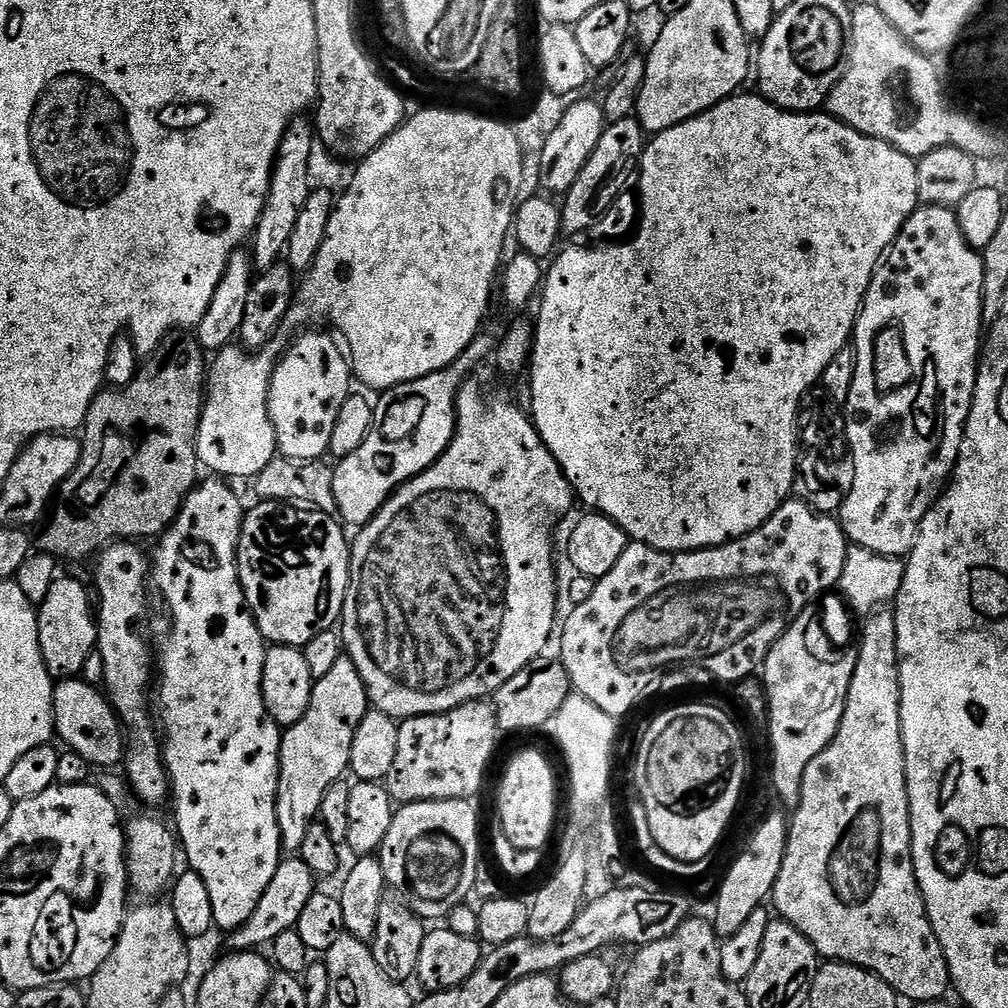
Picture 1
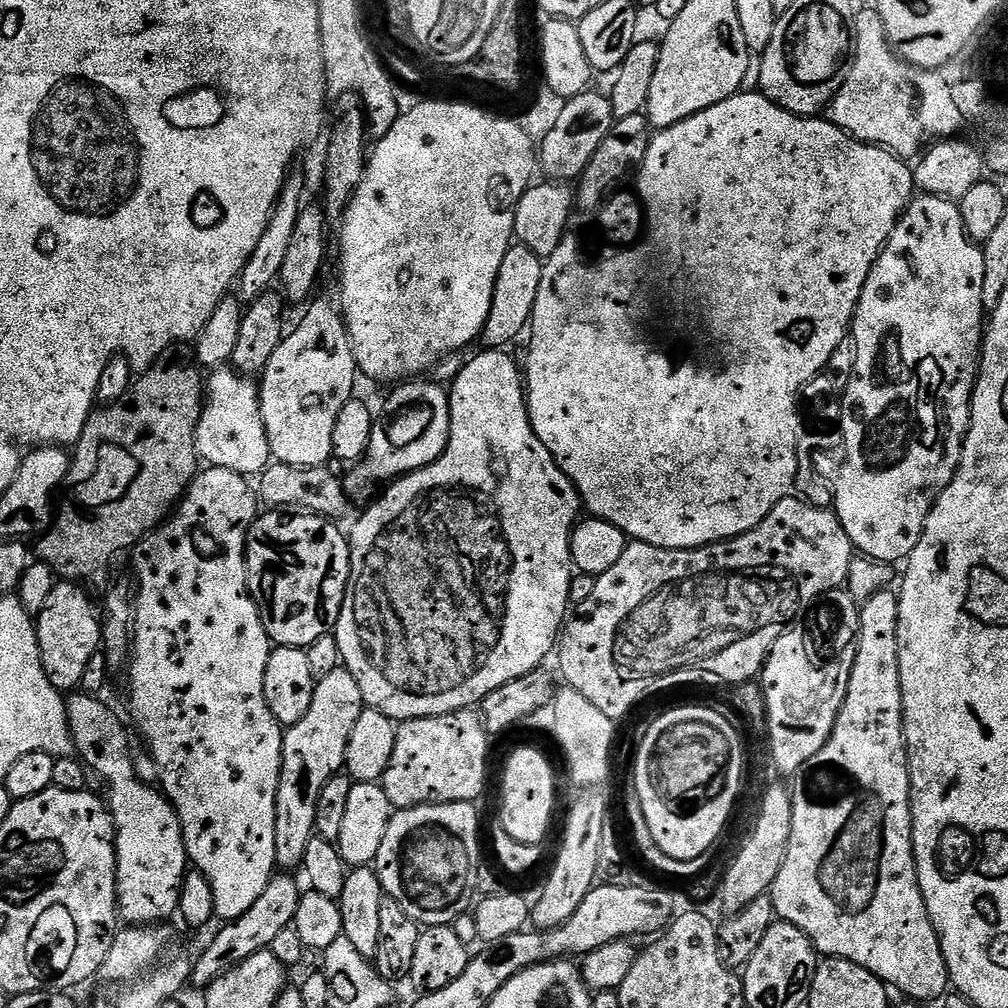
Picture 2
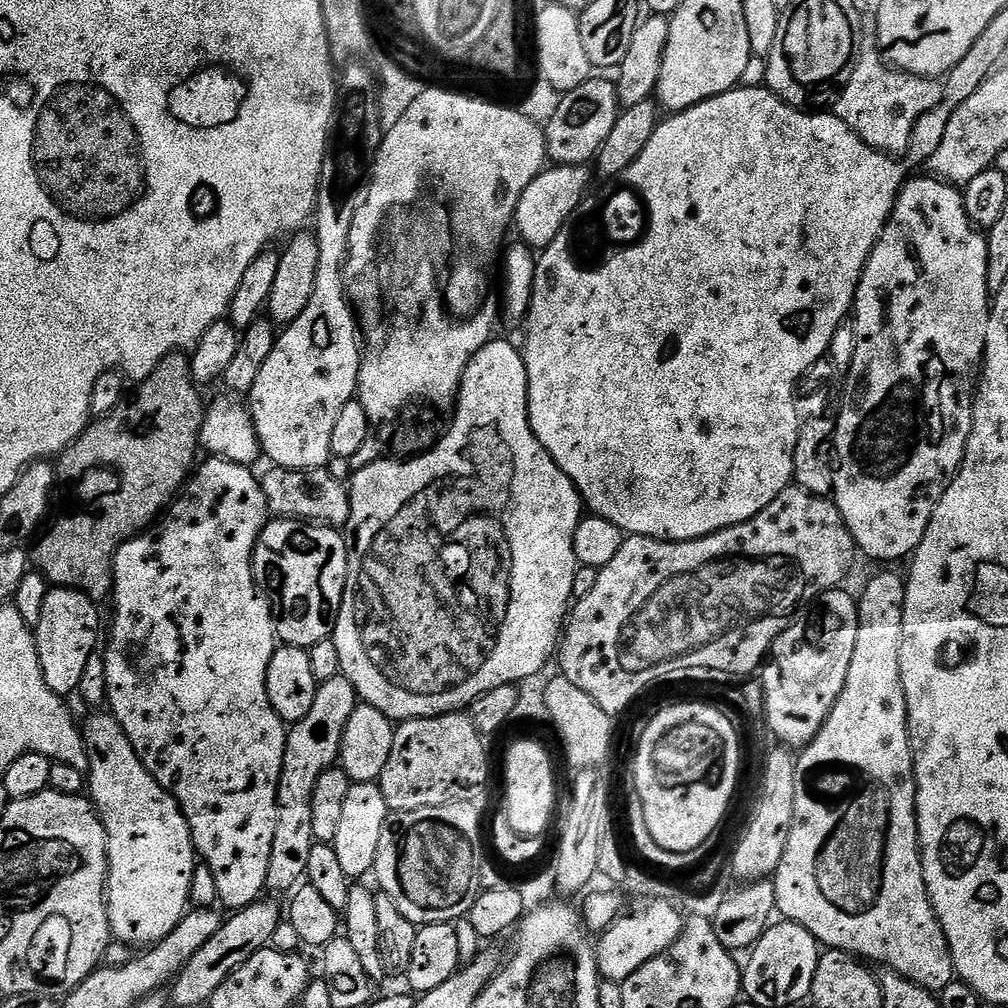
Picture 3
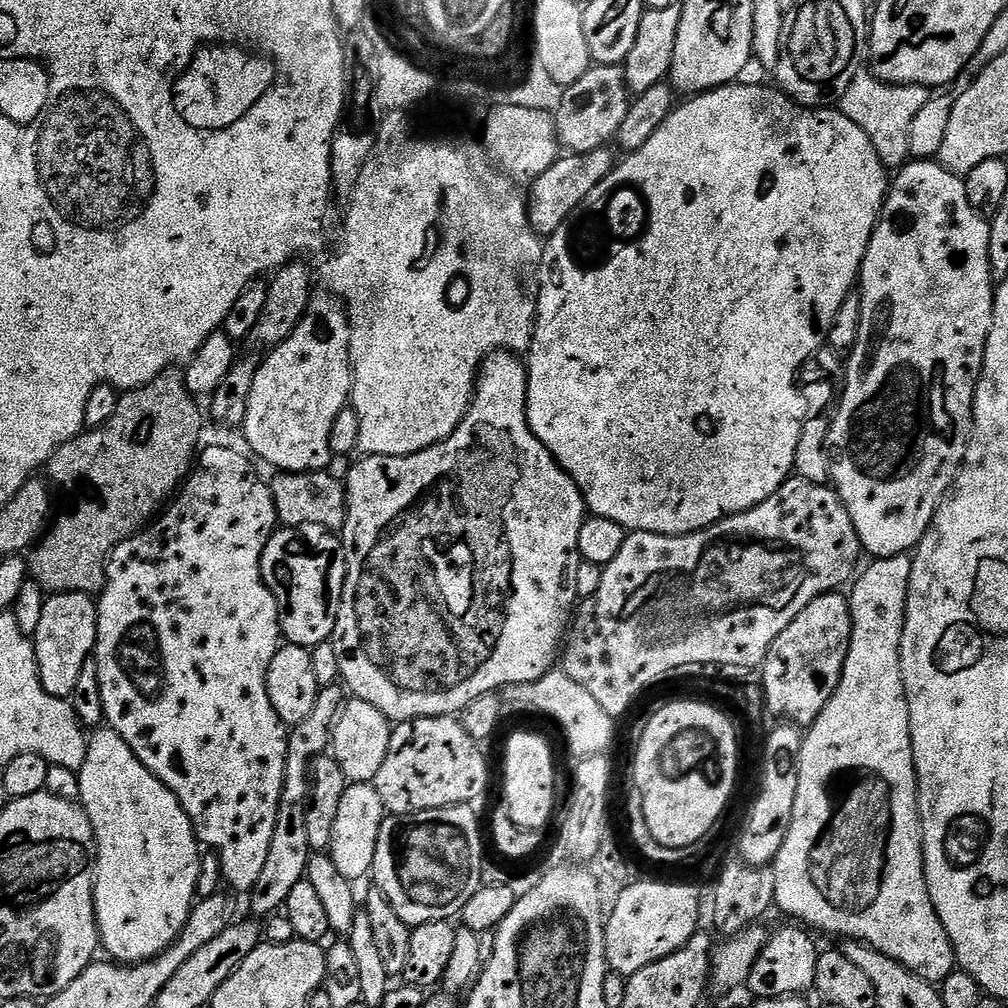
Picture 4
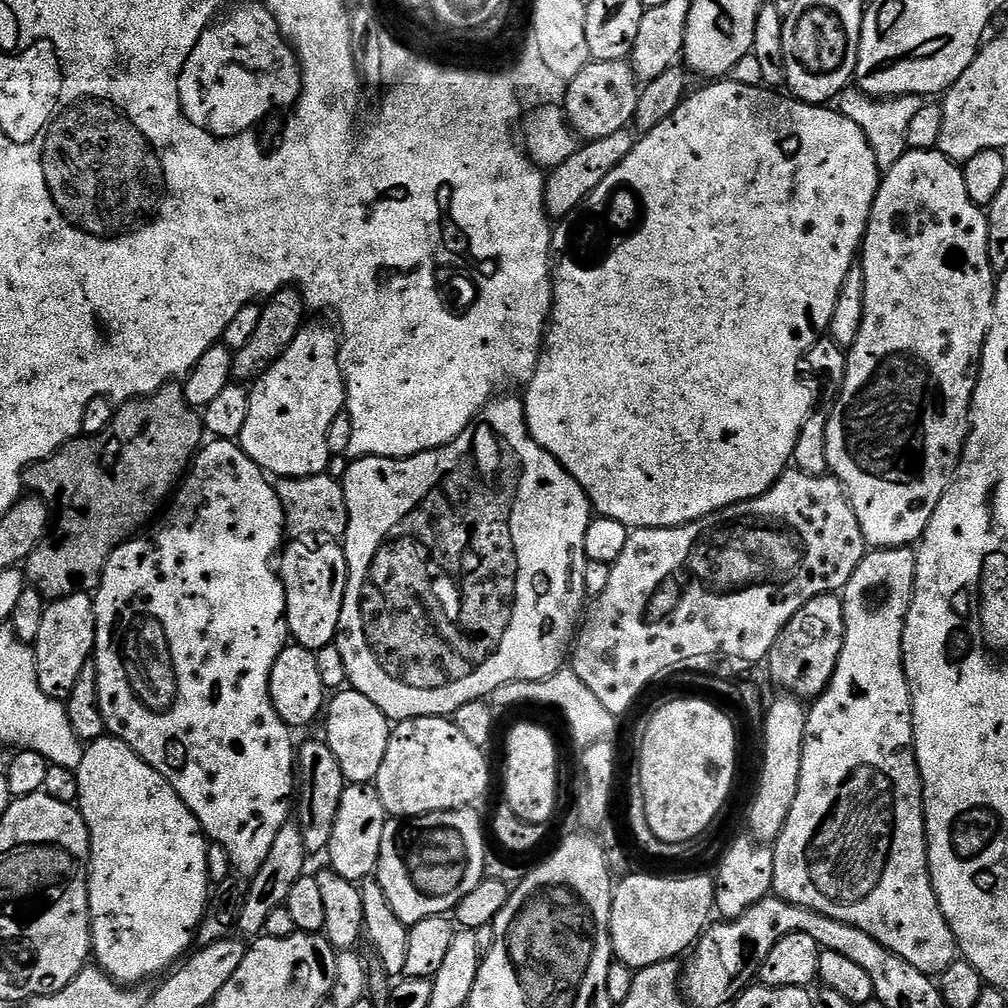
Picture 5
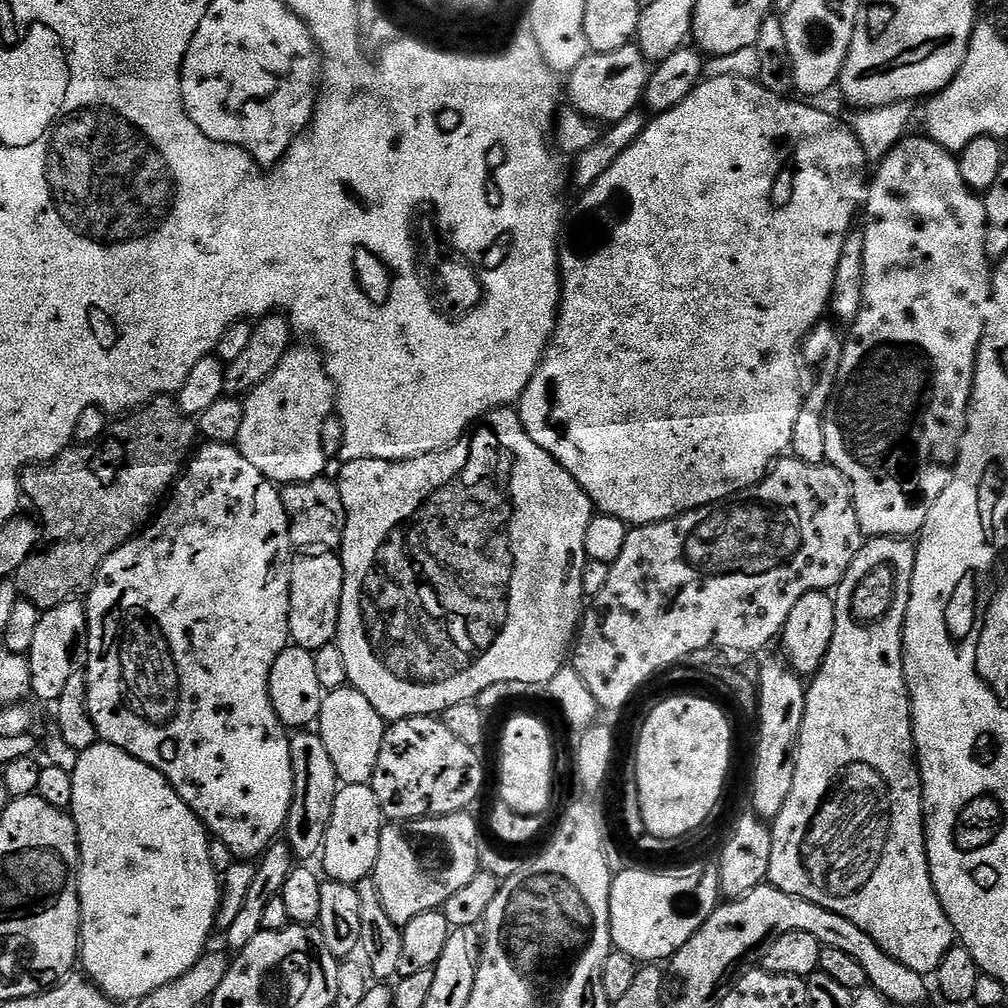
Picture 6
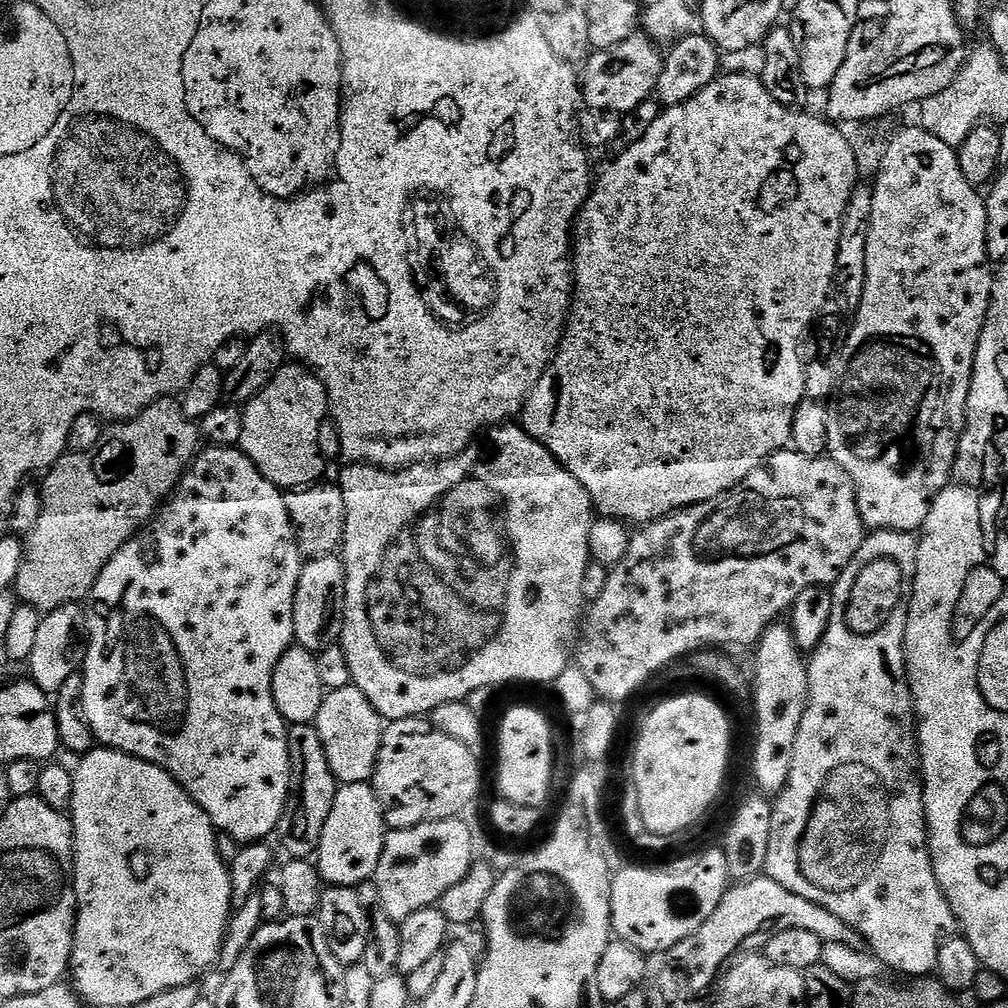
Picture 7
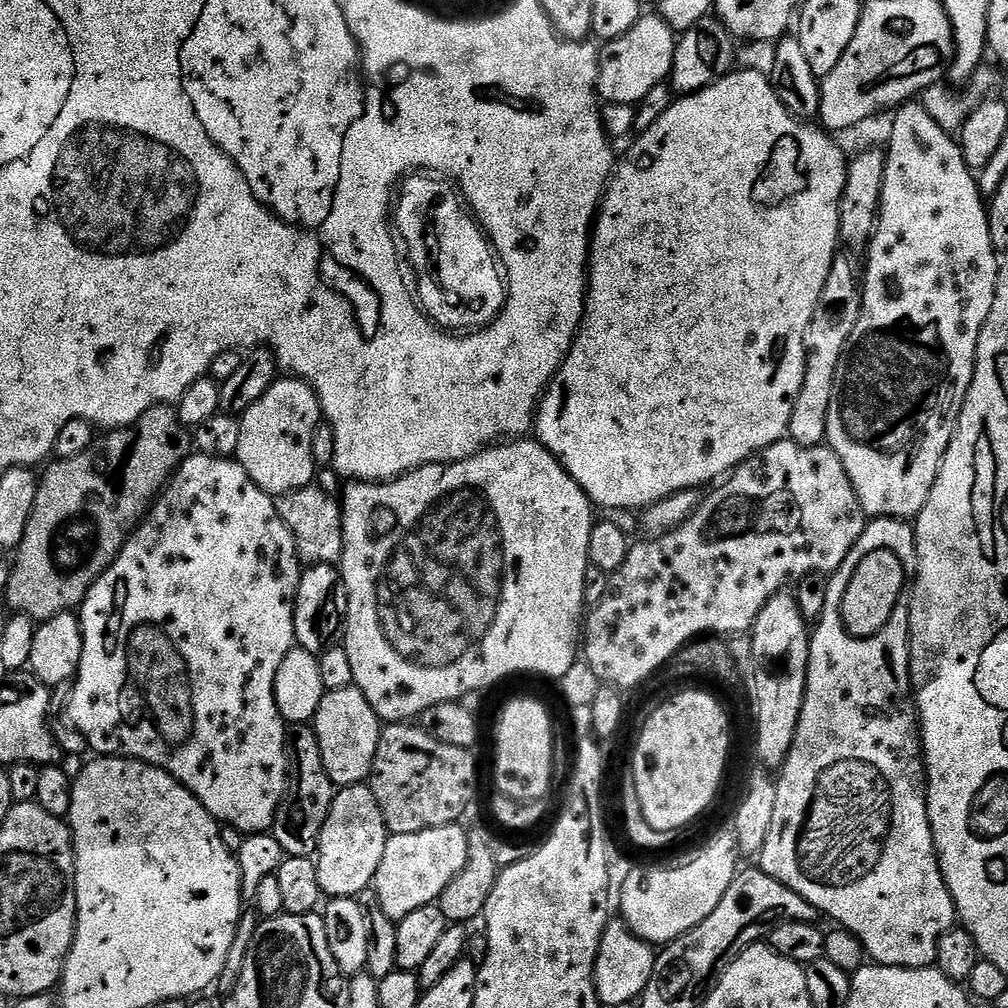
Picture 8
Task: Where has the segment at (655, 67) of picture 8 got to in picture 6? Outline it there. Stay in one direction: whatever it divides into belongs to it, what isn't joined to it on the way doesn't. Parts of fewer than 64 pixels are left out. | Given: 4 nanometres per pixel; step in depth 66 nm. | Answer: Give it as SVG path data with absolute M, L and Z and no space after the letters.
M635 43L609 52L592 52L567 77L566 100L589 120L611 126L641 107L649 75L650 62Z

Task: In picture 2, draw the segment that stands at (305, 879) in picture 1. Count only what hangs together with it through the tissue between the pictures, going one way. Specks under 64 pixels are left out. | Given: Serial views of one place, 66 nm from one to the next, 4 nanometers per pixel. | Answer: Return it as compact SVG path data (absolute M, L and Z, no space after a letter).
M273 875L266 890L262 890L262 898L258 898L258 902L254 902L254 906L250 906L250 910L246 910L242 918L227 921L210 948L195 957L192 965L191 983L193 985L210 985L226 970L250 958L250 954L258 954L271 949L274 934L278 934L278 930L289 927L295 921L298 902L302 895L302 888L299 888L288 876L291 875Z

